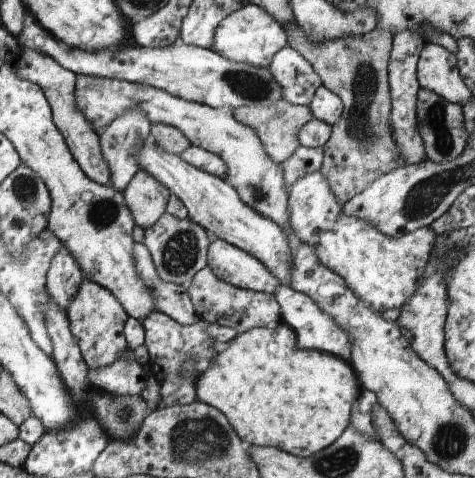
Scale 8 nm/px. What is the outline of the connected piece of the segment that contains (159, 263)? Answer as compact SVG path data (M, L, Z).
M167 212L163 213L154 225L144 229L143 244L148 248L158 277L168 283L187 286L191 279L207 267L209 252L209 232L203 226L187 219L178 219Z

